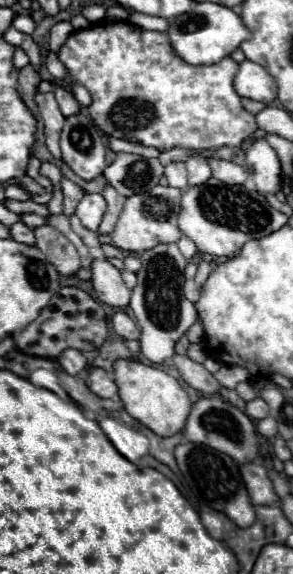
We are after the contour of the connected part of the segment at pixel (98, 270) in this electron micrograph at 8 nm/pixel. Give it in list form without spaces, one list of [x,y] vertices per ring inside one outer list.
[[[108,259],[92,261],[92,285],[98,299],[112,307],[126,307],[130,289],[122,281],[122,273]]]

